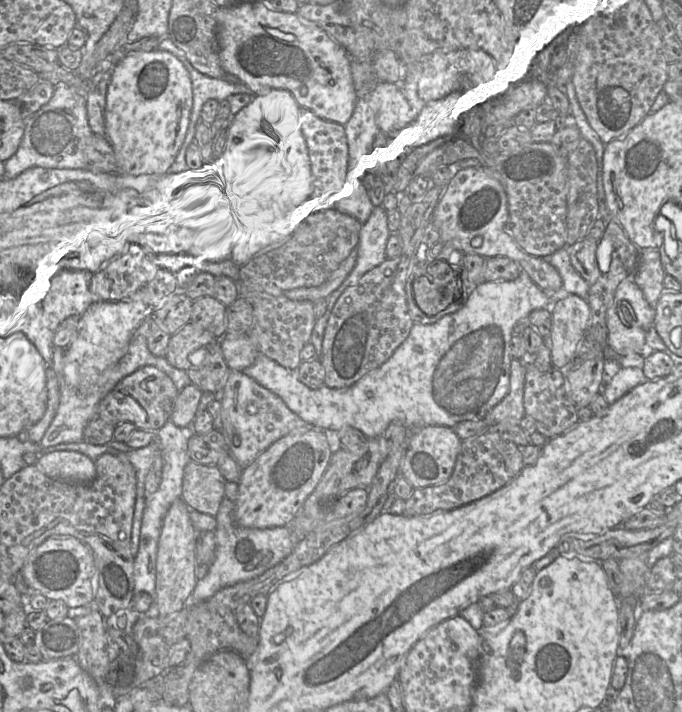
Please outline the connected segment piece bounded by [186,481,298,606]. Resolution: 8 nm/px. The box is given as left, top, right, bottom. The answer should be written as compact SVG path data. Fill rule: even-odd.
M228 481L223 500L215 516L217 526L215 530L216 547L213 563L207 574L197 581L192 596L186 601L186 606L206 600L222 588L262 575L290 555L297 544L298 540L287 526L265 529L239 526L235 521L237 496L238 484L234 481Z

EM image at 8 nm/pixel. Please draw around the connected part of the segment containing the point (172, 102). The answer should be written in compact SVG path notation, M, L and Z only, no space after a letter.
M167 51L138 52L118 63L108 86L105 134L113 147L119 175L167 176L189 126L193 106L192 83L182 62Z

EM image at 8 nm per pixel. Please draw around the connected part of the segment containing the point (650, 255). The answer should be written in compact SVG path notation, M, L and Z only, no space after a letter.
M647 248L640 251L639 261L632 276L654 309L665 290L663 284L665 274L658 249Z

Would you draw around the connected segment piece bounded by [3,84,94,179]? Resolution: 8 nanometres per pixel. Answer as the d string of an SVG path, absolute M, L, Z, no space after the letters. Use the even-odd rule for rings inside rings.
M68 84L55 85L49 102L26 120L18 150L5 165L5 179L15 179L34 167L46 169L86 169L85 147L94 135L87 116L86 89Z

